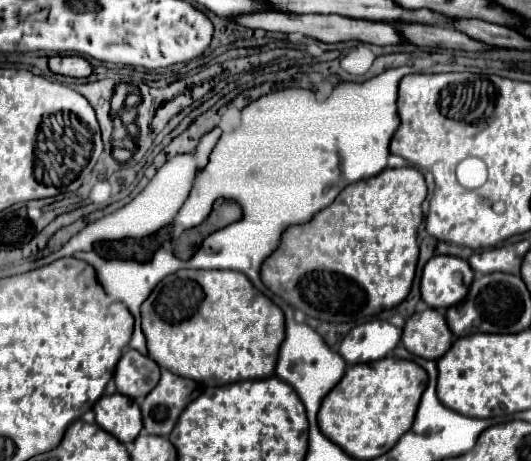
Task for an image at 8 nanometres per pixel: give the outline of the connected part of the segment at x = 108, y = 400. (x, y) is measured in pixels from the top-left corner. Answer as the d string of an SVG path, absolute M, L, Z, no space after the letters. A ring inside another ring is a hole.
M123 394L101 396L93 406L93 412L95 412L95 422L103 430L119 438L123 444L135 440L139 430L143 428L141 410L137 402Z

